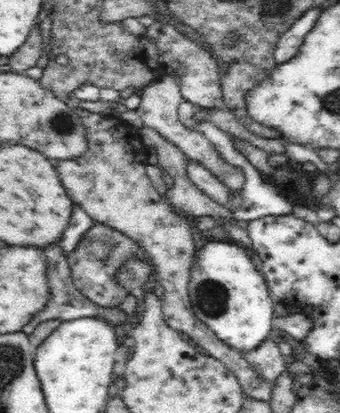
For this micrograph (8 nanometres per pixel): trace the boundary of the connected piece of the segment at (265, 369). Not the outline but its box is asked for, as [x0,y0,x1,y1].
[238,339,286,382]

